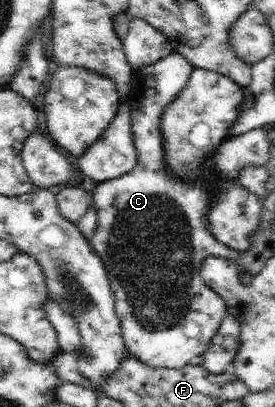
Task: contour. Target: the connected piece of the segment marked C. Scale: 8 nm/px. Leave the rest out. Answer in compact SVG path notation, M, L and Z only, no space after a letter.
M174 51L150 66L142 66L133 71L131 84L134 90L132 95L127 96L126 102L131 105L130 120L138 162L128 174L98 183L91 192L90 206L98 212L98 228L94 236L90 236L89 243L99 254L108 273L108 282L116 299L115 313L120 322L125 351L127 356L134 356L150 368L179 369L200 360L210 346L210 340L218 332L220 322L228 315L224 300L204 282L200 268L208 256L236 261L241 254L210 237L208 212L210 202L216 196L216 192L210 190L212 184L204 186L200 180L188 184L188 180L172 178L164 162L164 144L160 130L162 112L186 88L192 72L194 70L190 62Z

